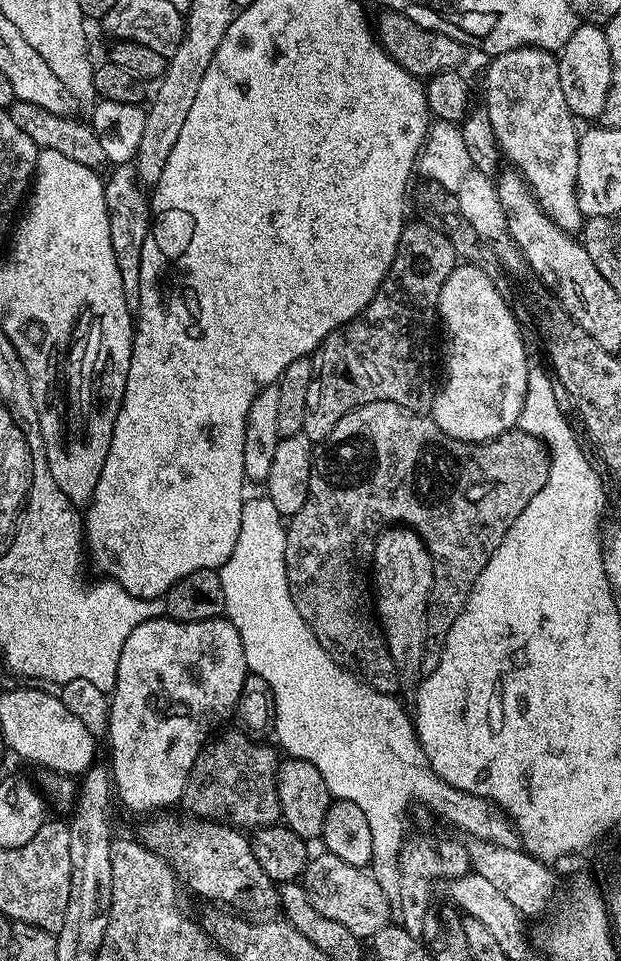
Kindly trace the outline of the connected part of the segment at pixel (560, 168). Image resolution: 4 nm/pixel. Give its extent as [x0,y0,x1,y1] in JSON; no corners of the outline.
[482,46,586,233]

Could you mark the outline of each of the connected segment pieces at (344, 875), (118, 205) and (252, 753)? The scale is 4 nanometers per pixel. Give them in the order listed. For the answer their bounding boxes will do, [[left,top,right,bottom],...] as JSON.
[[302,850,393,938],[104,163,150,310],[182,731,281,830]]

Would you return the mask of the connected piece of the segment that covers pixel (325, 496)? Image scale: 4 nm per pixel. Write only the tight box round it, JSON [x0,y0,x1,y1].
[286,402,550,692]

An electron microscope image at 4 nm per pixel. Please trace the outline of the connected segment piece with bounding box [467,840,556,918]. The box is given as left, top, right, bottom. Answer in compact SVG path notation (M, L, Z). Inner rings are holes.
M472 840L467 845L471 871L476 872L502 893L510 906L514 906L525 918L536 916L552 900L556 892L556 876L549 865L525 850L491 844L485 840Z

